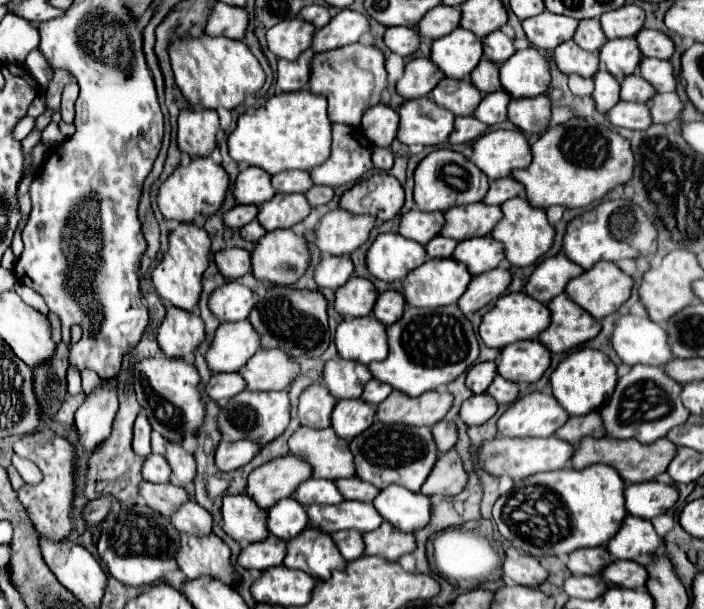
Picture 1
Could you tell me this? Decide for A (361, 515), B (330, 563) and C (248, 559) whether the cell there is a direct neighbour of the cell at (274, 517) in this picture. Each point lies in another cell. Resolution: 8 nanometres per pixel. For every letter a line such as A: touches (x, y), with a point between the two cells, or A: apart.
A: touches (307, 516)
B: touches (297, 535)
C: touches (278, 537)

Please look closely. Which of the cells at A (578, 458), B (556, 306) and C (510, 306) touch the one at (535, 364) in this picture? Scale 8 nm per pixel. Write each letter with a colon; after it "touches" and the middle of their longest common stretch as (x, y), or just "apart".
A: apart
B: touches (544, 346)
C: touches (518, 341)

